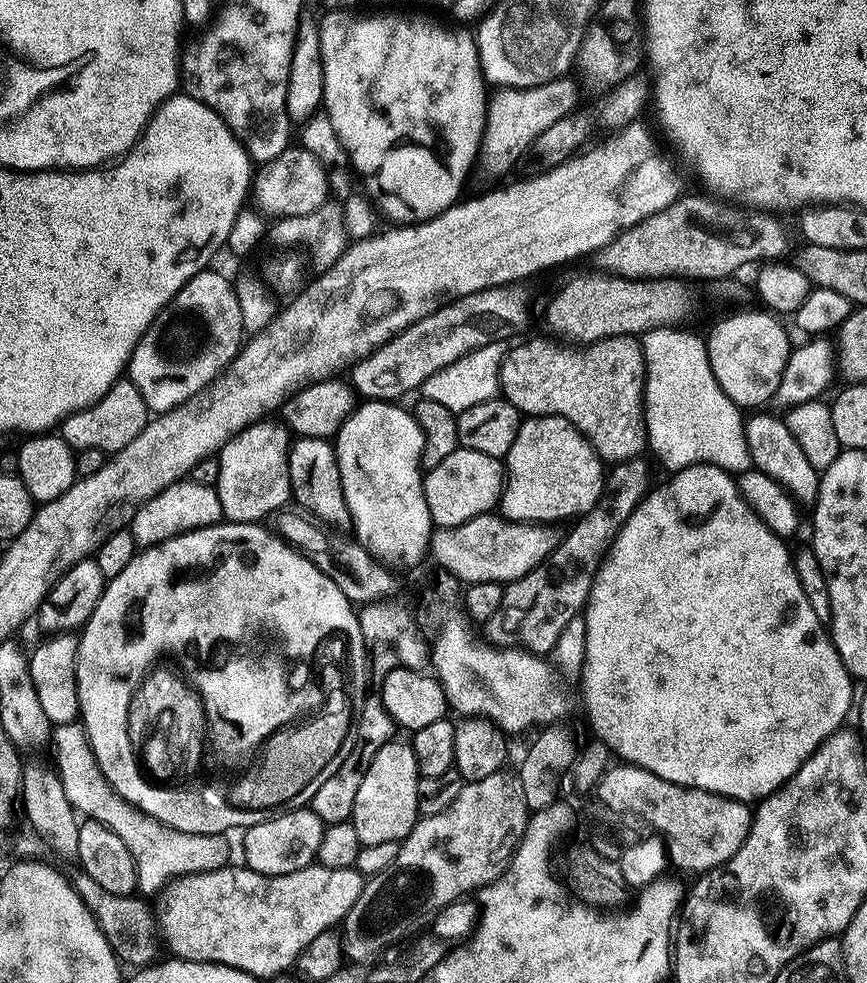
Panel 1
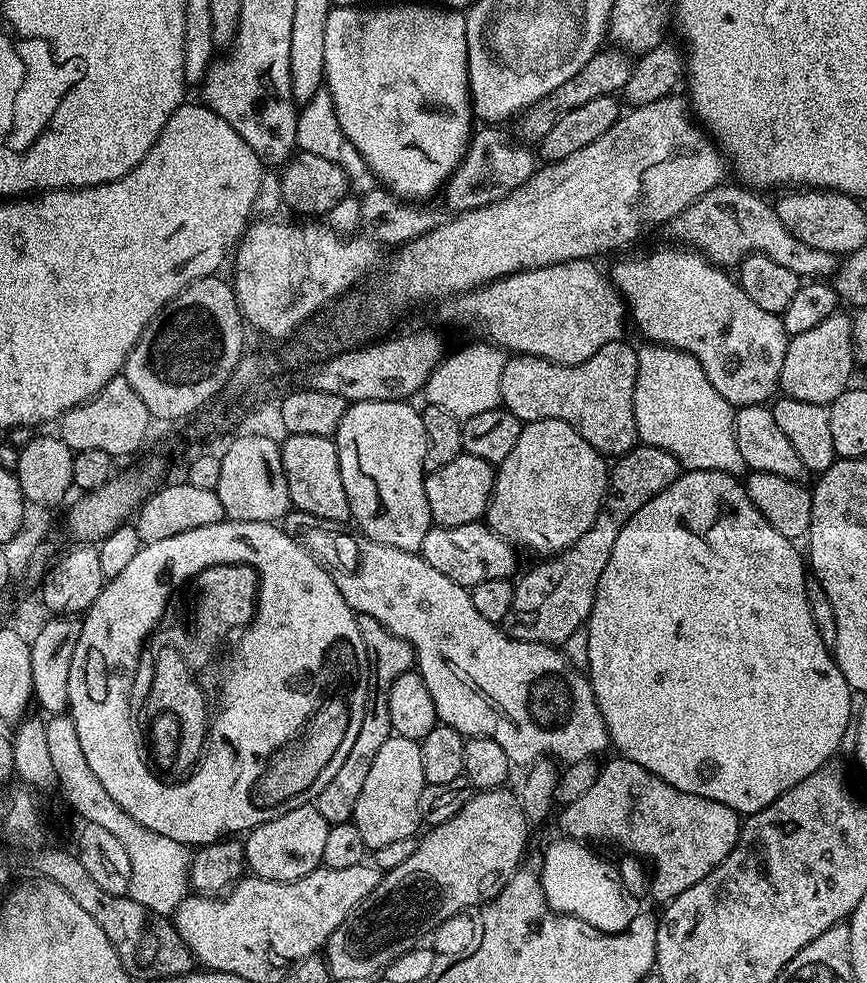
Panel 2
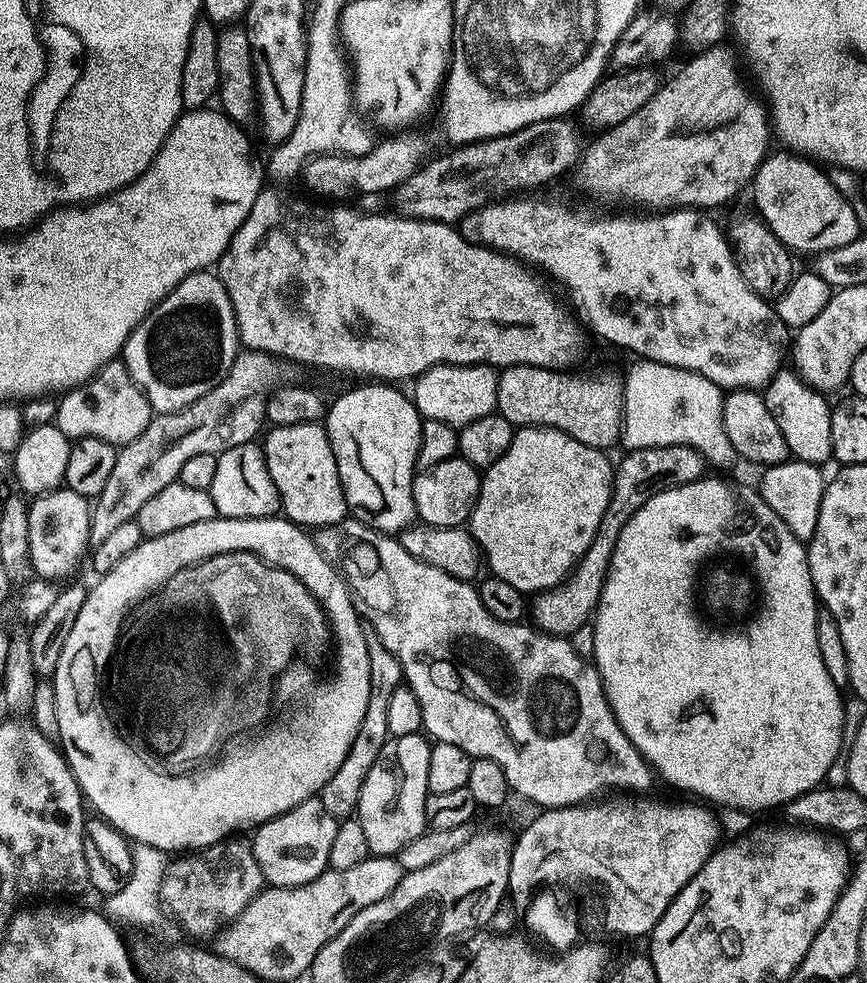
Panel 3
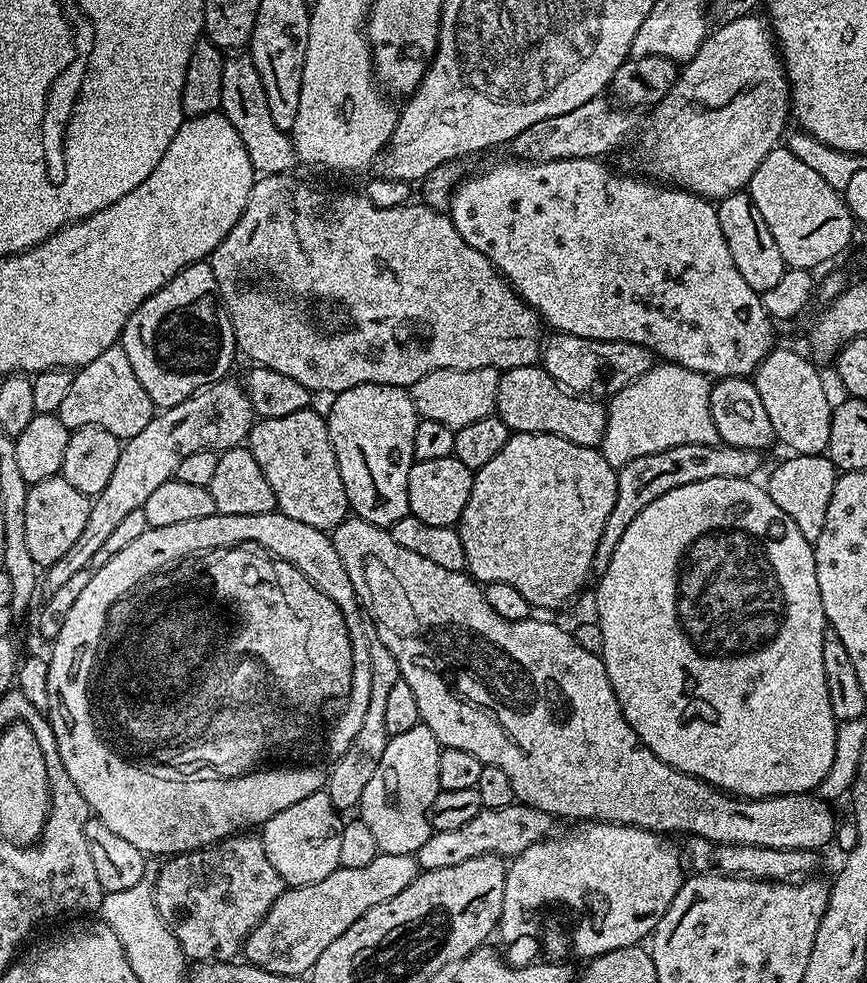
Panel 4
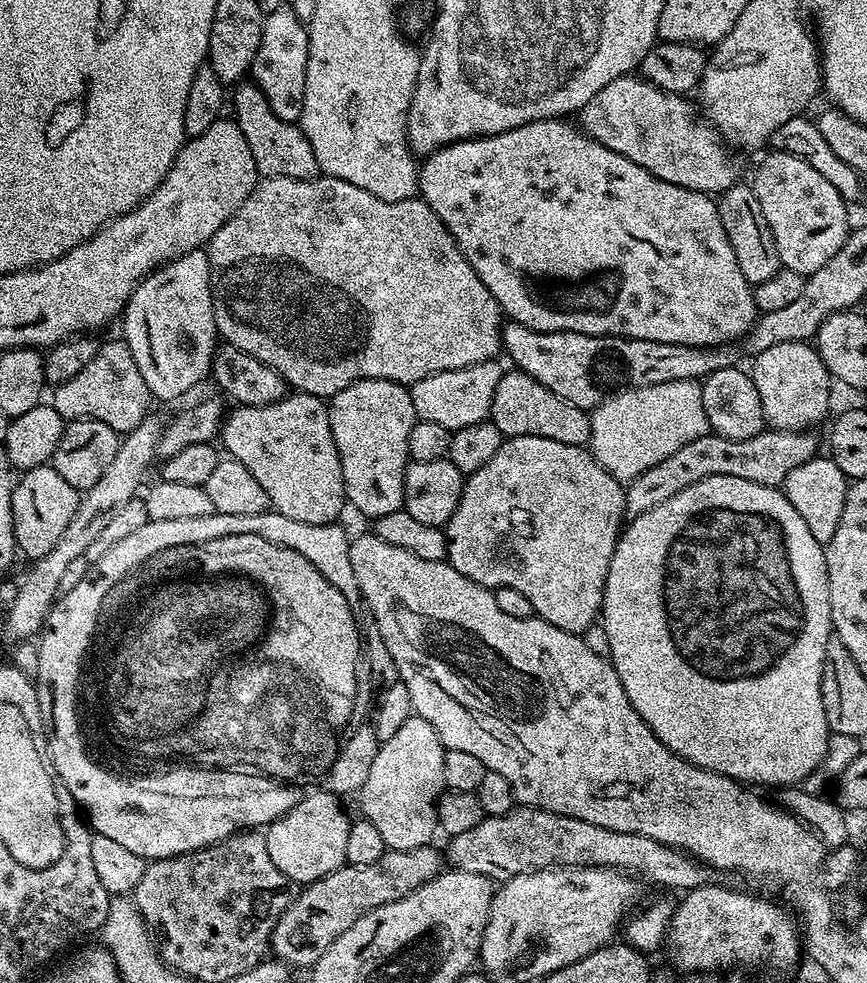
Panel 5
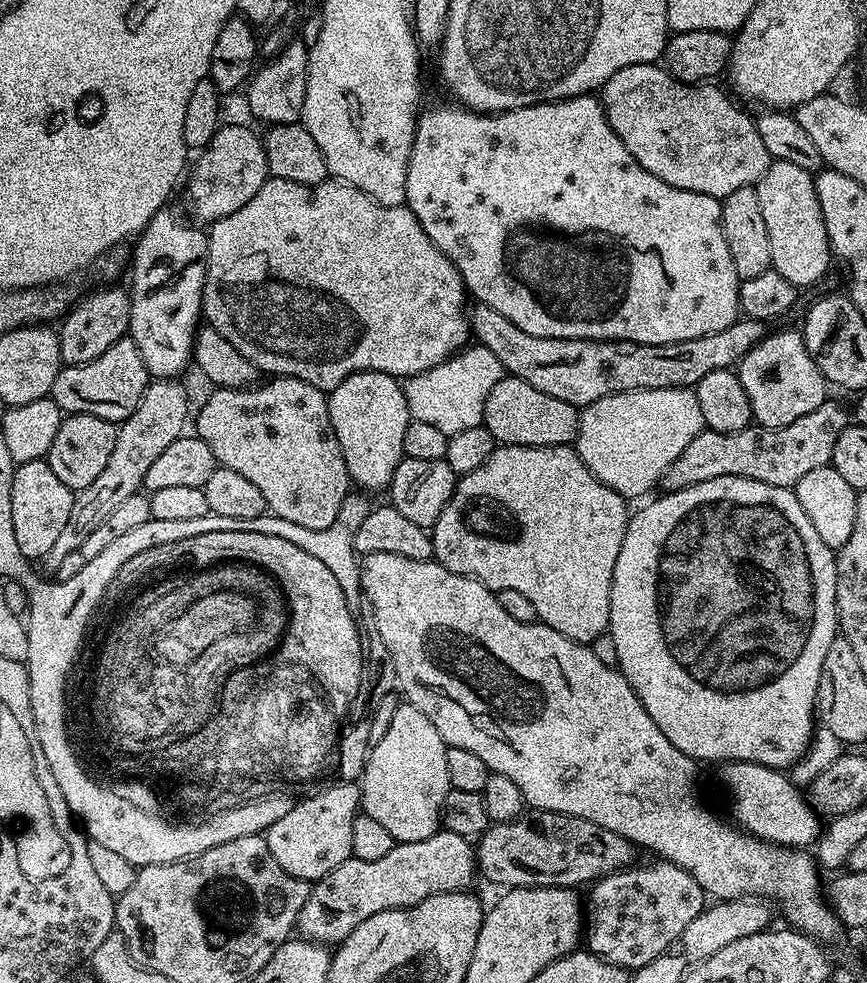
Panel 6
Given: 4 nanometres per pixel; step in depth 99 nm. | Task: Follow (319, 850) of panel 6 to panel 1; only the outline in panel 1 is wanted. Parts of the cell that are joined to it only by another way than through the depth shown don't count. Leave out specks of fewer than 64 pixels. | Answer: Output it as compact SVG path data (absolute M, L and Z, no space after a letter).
M301 806L293 812L272 814L268 821L243 829L243 863L263 876L281 876L302 870L315 861L325 827L322 818L318 818L308 806Z

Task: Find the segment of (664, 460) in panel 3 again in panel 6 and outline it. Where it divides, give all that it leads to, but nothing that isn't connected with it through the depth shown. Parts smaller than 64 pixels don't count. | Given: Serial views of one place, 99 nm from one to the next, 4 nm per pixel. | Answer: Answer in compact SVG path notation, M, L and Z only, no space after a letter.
M825 400L822 406L818 406L818 410L810 410L806 418L798 418L798 422L790 426L749 426L733 432L699 432L694 442L690 442L690 446L686 446L686 450L682 450L674 462L670 462L660 479L659 487L664 492L677 492L698 482L710 482L710 478L741 476L766 482L770 486L795 489L798 478L810 474L810 470L831 465L834 442L838 442L838 434L842 434L842 430L850 423L849 409L847 412L842 405L835 404L834 400Z

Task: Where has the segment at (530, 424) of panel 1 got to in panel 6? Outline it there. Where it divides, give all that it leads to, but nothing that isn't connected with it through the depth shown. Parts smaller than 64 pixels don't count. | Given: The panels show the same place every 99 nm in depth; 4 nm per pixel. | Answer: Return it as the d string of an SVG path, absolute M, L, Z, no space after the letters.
M505 444L497 446L470 474L459 477L456 482L456 492L450 498L450 502L442 510L438 522L432 525L430 535L432 537L432 554L437 564L441 564L446 570L454 574L470 576L473 580L482 582L487 588L496 592L502 590L518 590L531 604L534 605L539 623L548 624L558 634L562 634L571 640L577 640L580 644L591 645L592 641L609 631L608 619L610 618L610 594L612 593L612 575L614 574L614 562L618 562L618 550L622 546L622 538L628 529L630 508L627 508L625 497L619 496L610 486L603 484L582 462L582 458L576 453L575 447L559 444L558 446L514 446Z

